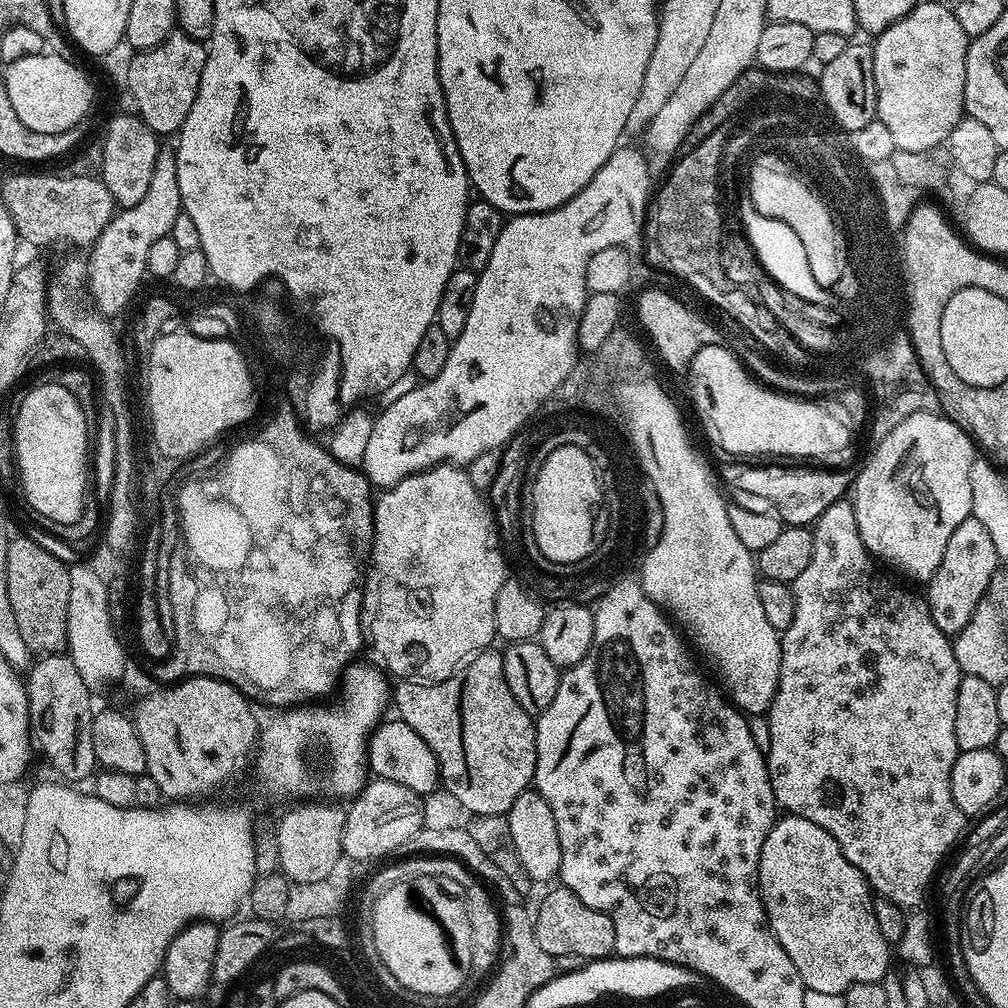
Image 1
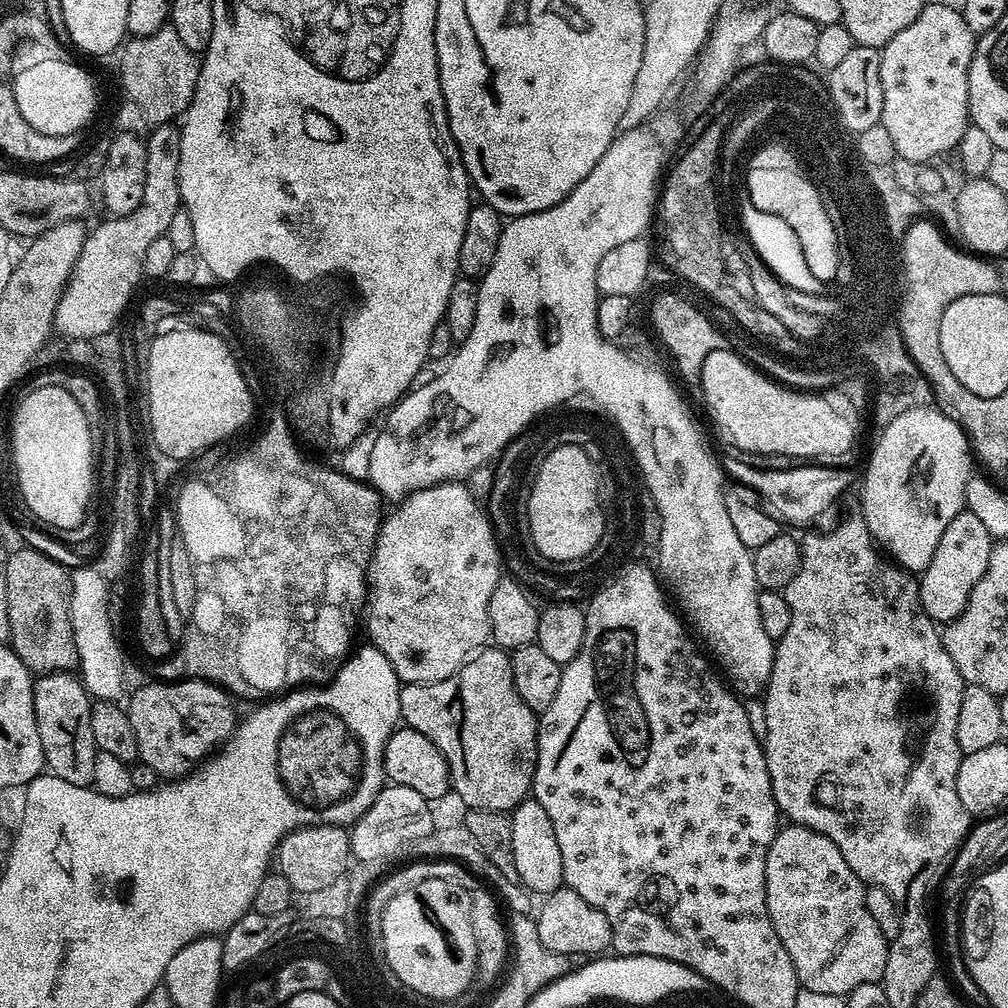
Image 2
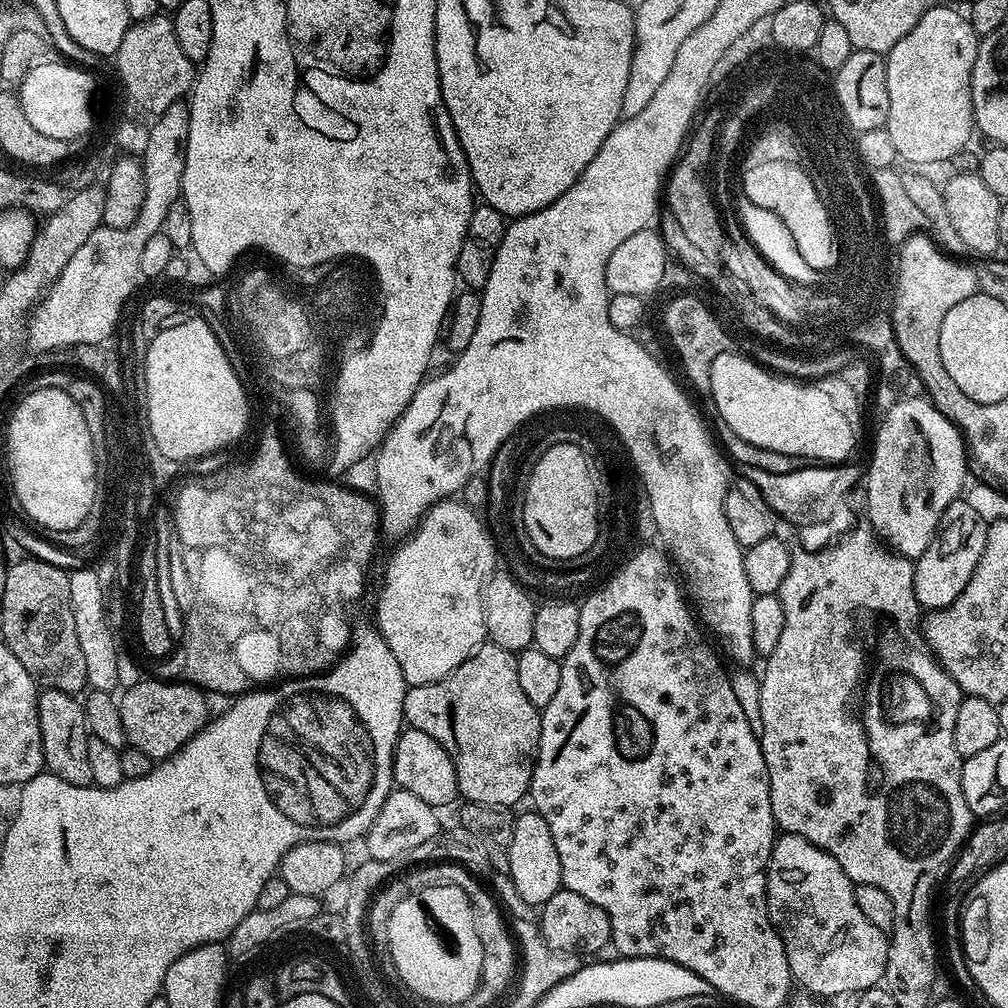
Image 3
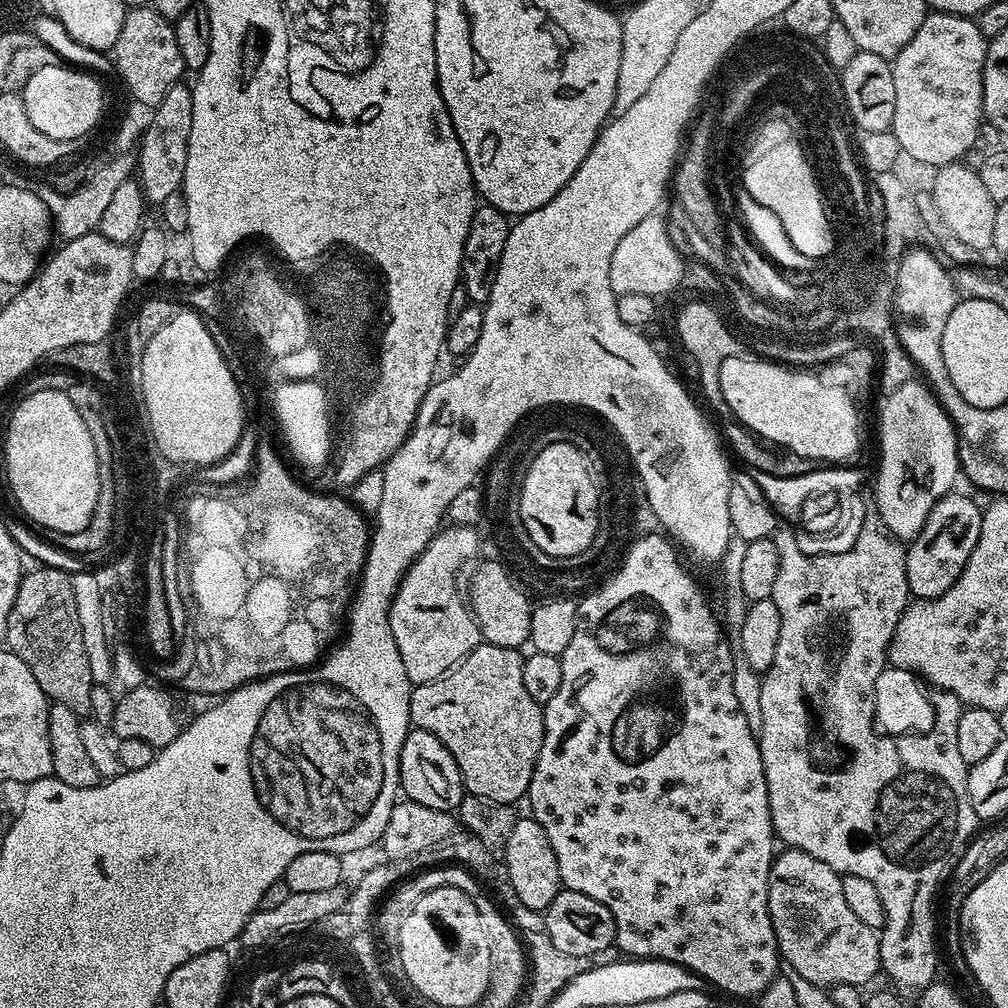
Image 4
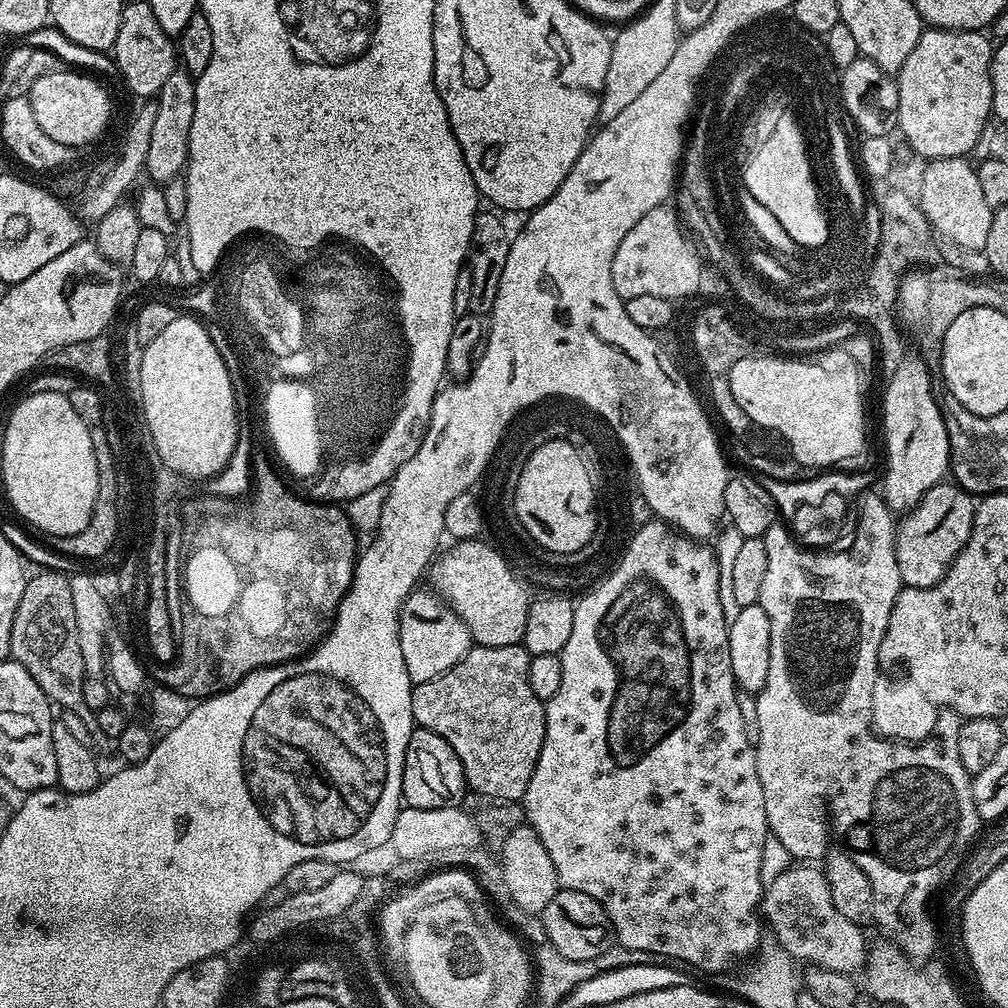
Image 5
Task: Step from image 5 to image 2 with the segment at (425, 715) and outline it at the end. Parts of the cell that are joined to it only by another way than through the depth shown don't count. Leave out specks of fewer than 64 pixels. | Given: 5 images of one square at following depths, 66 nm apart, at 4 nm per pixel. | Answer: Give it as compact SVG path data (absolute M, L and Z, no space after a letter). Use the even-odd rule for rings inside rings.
M485 646L466 663L461 666L453 676L446 678L442 682L430 682L429 684L406 684L400 689L400 719L405 725L414 730L418 730L418 734L426 734L426 738L430 738L430 742L434 742L434 746L438 746L438 750L446 758L448 763L448 779L450 781L451 791L456 792L456 796L465 805L465 809L471 810L494 810L495 812L511 813L512 809L517 808L521 802L529 799L532 790L532 779L536 773L536 759L538 758L538 716L537 713L530 710L530 706L526 706L526 702L522 702L522 694L518 694L518 690L514 686L514 670L512 669L512 657L505 649L499 646Z

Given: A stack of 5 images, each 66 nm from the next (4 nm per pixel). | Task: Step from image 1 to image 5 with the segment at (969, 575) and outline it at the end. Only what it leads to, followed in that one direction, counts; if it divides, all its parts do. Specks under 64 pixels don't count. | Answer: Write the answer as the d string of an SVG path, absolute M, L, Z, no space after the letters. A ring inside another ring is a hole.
M955 482L936 484L899 521L896 557L901 585L905 588L933 588L948 573L948 567L963 550L974 526L977 501Z

